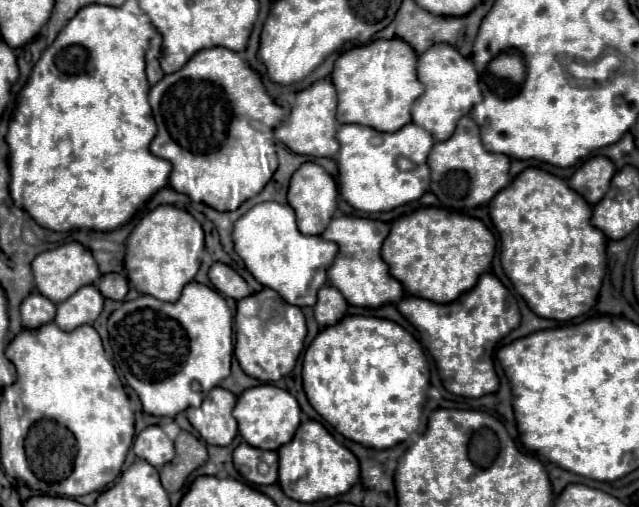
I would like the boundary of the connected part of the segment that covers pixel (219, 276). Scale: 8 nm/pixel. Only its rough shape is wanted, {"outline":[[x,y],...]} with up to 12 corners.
{"outline":[[214,262],[208,278],[228,298],[252,294],[246,280],[224,262]]}

